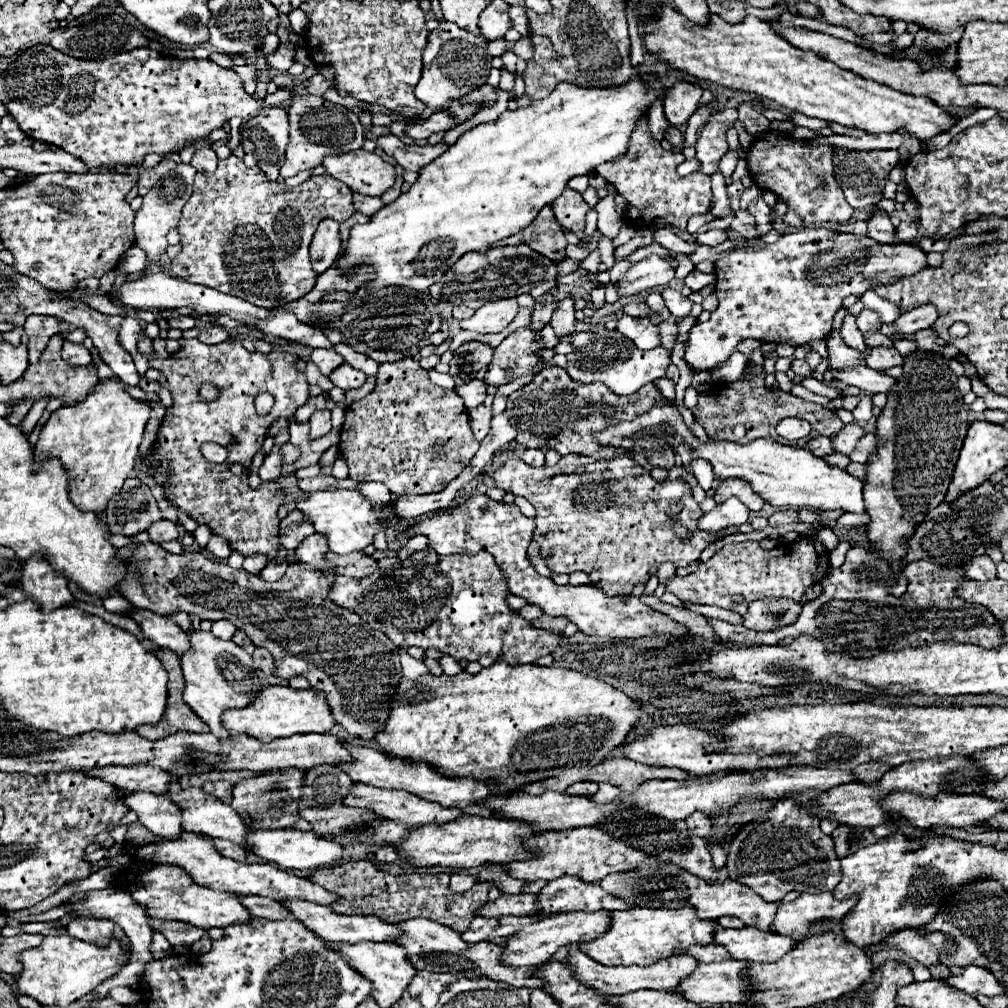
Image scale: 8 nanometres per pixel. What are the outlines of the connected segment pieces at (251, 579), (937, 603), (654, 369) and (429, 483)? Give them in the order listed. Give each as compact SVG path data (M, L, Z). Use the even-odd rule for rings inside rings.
M146 542L136 546L132 558L128 560L126 576L120 580L116 590L132 606L152 610L156 614L168 616L184 610L186 614L198 614L202 620L230 620L238 630L248 634L254 646L266 648L272 654L278 678L290 680L294 676L304 676L314 690L324 692L334 720L352 736L374 740L374 734L388 718L392 694L402 678L398 648L384 632L370 628L352 610L336 606L328 600L330 578L322 572L306 570L300 562L294 562L288 564L286 574L280 580L264 582L260 576L252 576L246 570L232 570L226 562L210 560L202 552L168 554L158 544Z
M854 546L846 562L840 568L828 570L826 578L820 582L824 592L804 604L800 618L774 632L754 632L742 624L728 624L724 620L708 618L716 636L722 642L732 642L734 646L750 644L776 644L786 636L810 634L818 636L830 652L846 652L854 658L872 658L880 652L894 652L906 646L924 646L930 642L970 642L982 648L996 648L1002 644L1000 622L980 604L964 602L956 596L956 586L962 578L960 566L938 566L926 560L910 562L904 568L908 578L908 592L900 598L888 594L888 588L894 584L894 570L880 560L876 554Z
M604 330L592 334L586 344L574 348L574 352L566 354L566 358L568 358L566 372L570 374L572 380L580 384L602 382L618 396L634 394L644 384L662 378L670 364L670 354L666 348L658 346L654 350L638 350L636 344L632 344L632 340L624 340L624 336L620 336L620 332L616 330Z
M404 358L392 364L380 364L376 388L362 400L346 408L346 420L342 424L340 454L350 468L350 478L358 482L382 482L396 496L400 494L432 494L440 492L458 478L458 474L470 464L480 444L472 434L468 412L464 402L454 390L440 388L430 382L428 370L424 370L414 358Z

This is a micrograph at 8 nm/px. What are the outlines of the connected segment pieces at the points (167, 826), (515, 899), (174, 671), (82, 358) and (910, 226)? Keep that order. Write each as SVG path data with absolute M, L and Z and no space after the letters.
M114 792L108 796L108 800L122 800L138 814L140 824L160 838L178 838L182 834L182 812L166 794L158 796L150 792Z
M514 894L514 896L498 896L494 902L486 902L476 914L484 918L502 918L502 916L524 916L538 910L534 894Z
M154 646L150 652L158 654L162 666L168 672L168 702L166 702L166 710L160 724L154 724L154 726L146 724L136 728L136 732L148 740L158 740L176 732L196 732L196 734L210 732L210 728L182 702L184 678L180 668L180 656L160 646Z
M64 342L64 348L62 348L62 358L68 360L72 366L84 366L88 364L90 352L86 350L84 344L72 344L72 342Z
M901 221L895 229L899 241L911 241L918 237L917 224L914 222Z

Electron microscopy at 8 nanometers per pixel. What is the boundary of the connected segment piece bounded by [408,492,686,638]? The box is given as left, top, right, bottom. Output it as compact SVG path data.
M474 492L464 504L460 504L456 508L440 512L440 514L434 514L432 518L420 520L420 522L416 522L416 524L412 524L408 528L408 536L416 536L416 534L426 536L428 538L428 546L432 550L436 550L438 554L478 554L480 550L488 550L494 556L494 560L500 566L500 570L504 572L510 594L520 596L528 604L534 604L534 606L542 608L542 612L548 614L548 616L564 616L564 618L568 618L572 624L578 626L580 632L584 632L588 636L642 638L655 637L658 634L676 634L676 636L684 636L686 634L686 628L682 624L678 624L672 618L668 618L666 614L656 612L650 606L642 604L640 598L636 598L636 596L614 596L614 598L610 598L602 590L598 590L596 586L558 586L558 584L554 584L552 578L540 576L532 568L528 558L526 558L526 550L528 550L528 544L532 540L532 532L534 532L534 520L526 518L514 504L494 502L486 494L480 494L480 492Z

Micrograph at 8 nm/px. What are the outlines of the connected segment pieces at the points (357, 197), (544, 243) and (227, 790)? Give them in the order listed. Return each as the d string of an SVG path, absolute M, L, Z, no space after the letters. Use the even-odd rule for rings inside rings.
M354 194L354 208L366 216L376 214L378 210L382 210L382 200L380 198L372 198L372 196L362 196L362 194Z
M544 206L540 210L540 216L536 216L536 220L528 228L520 230L516 236L510 236L508 240L502 240L500 244L526 244L534 252L550 258L552 262L560 262L566 256L564 250L568 246L564 230L556 222L550 206Z
M214 782L212 786L214 786L212 794L216 798L220 798L224 804L230 804L230 800L232 800L232 784L230 782Z

